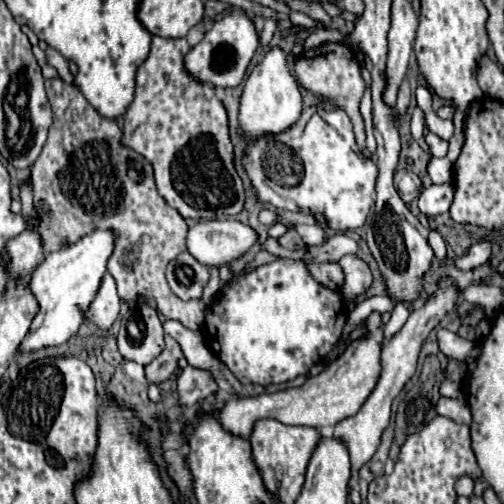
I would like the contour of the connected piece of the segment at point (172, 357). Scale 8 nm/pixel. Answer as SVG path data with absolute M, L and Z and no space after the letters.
M164 337L166 339L166 347L164 351L150 363L146 365L146 379L150 383L162 383L166 381L178 367L178 359L182 357L182 349L178 347L178 343L172 337Z

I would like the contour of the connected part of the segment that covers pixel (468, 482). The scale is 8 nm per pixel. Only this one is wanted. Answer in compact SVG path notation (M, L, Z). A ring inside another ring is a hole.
M462 475L462 477L456 479L456 493L458 493L458 495L466 495L466 497L470 497L470 495L472 495L472 489L474 489L474 481L472 481L472 477Z

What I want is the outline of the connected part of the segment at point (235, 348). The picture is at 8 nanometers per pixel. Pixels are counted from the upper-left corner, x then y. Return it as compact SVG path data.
M276 257L272 263L260 265L244 275L244 279L226 281L214 303L204 311L202 331L208 347L220 357L220 361L224 361L242 385L258 383L266 387L270 383L286 383L298 375L306 375L312 365L330 353L342 335L344 323L346 305L342 293L316 281L302 259Z

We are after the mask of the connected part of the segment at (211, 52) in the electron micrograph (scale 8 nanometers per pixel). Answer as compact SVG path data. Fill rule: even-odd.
M230 13L218 19L212 25L212 29L204 35L204 39L194 49L190 49L186 57L186 69L204 83L212 83L216 87L236 87L242 81L246 67L250 65L250 59L254 57L258 45L260 35L256 31L254 19L246 13Z

